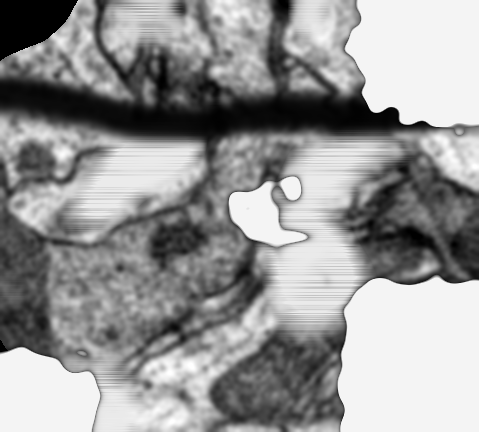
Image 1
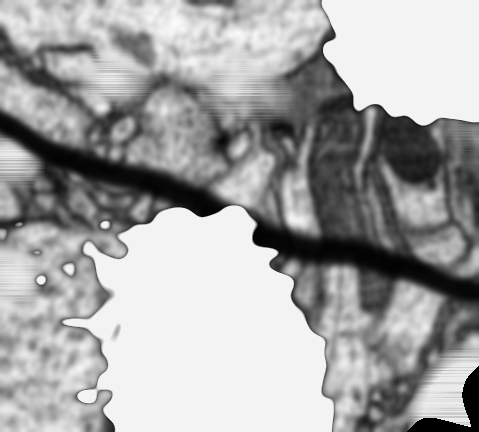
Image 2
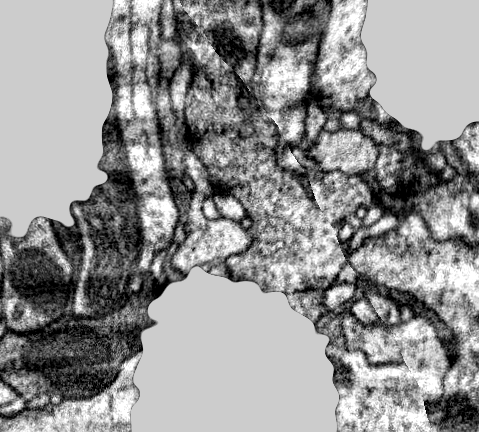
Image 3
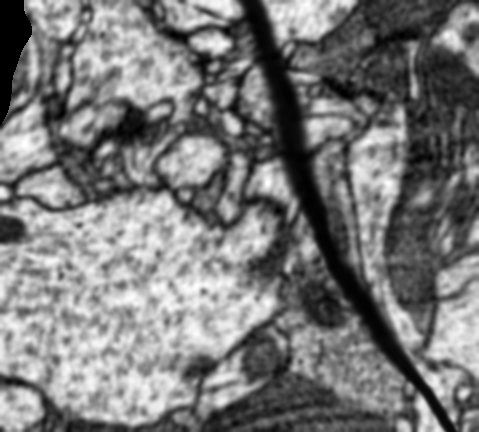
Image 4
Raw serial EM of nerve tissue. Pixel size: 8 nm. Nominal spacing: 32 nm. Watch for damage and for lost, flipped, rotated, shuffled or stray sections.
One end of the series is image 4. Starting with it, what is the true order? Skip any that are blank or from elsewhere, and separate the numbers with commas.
4, 2, 3, 1

